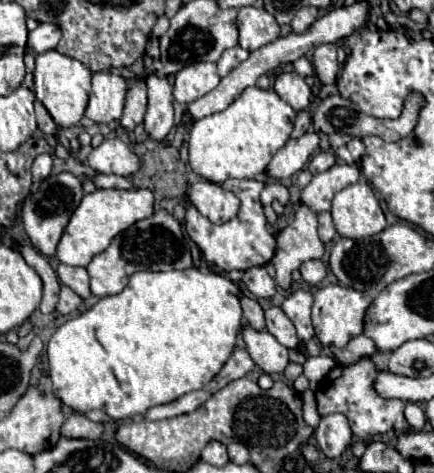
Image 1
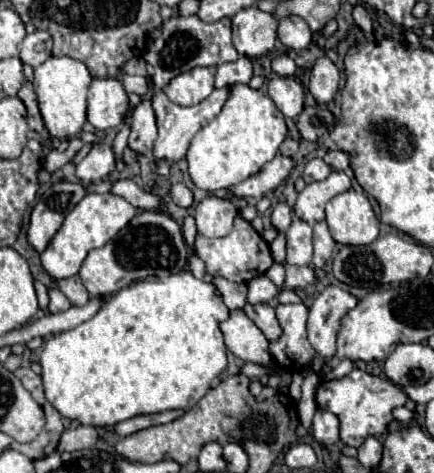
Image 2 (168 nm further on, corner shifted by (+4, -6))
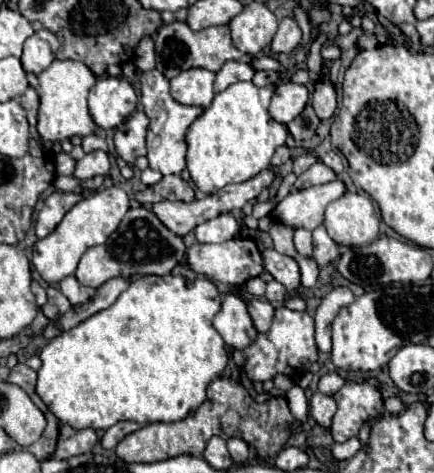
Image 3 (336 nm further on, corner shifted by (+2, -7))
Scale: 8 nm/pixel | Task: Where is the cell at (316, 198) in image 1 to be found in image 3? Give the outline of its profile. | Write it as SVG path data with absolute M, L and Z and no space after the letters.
M335 179L325 185L315 185L309 189L301 189L295 193L289 193L273 211L271 215L279 219L281 223L293 227L293 229L309 229L313 231L323 223L325 207L339 199L339 195L345 193L345 183L341 179Z

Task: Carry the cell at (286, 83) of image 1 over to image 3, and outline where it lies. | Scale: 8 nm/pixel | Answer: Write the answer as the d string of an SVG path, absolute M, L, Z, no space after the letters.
M283 81L281 85L277 85L275 95L271 97L269 113L275 121L287 125L305 109L307 99L309 99L309 91L305 85Z

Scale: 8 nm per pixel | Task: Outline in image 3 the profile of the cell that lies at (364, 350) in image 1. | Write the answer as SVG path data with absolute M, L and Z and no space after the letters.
M325 373L319 379L319 391L325 395L333 395L337 389L341 389L345 383L345 379L339 373Z

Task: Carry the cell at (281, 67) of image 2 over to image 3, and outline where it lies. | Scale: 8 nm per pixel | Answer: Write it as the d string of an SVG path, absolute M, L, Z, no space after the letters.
M261 55L261 57L253 59L251 65L253 65L253 69L257 69L257 71L261 71L261 69L265 69L265 71L283 71L283 65L281 65L277 59L267 57L267 55Z

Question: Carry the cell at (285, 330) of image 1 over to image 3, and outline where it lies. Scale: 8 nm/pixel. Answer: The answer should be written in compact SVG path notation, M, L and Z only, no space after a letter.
M247 299L247 309L249 309L249 315L253 319L255 329L259 333L269 331L271 323L273 323L273 315L275 315L273 305L265 299Z

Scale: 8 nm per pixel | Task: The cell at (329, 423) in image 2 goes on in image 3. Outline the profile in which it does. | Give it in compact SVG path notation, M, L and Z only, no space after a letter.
M315 393L315 395L311 397L309 405L311 405L311 417L313 417L321 427L329 429L329 427L331 427L331 419L333 419L335 409L337 409L335 401L333 401L331 397L323 395L323 393Z

